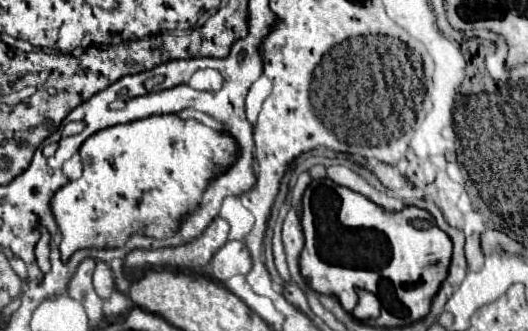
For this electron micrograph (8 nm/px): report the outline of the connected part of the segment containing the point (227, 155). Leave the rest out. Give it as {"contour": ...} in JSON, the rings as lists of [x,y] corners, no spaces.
{"contour":[[[154,115],[94,133],[80,147],[80,155],[86,159],[82,177],[60,187],[50,203],[62,233],[62,259],[68,261],[68,257],[82,247],[118,247],[132,233],[150,237],[172,235],[178,229],[180,217],[200,203],[210,179],[232,165],[236,151],[236,141],[230,135],[212,131],[198,121],[182,121],[178,115]]]}

